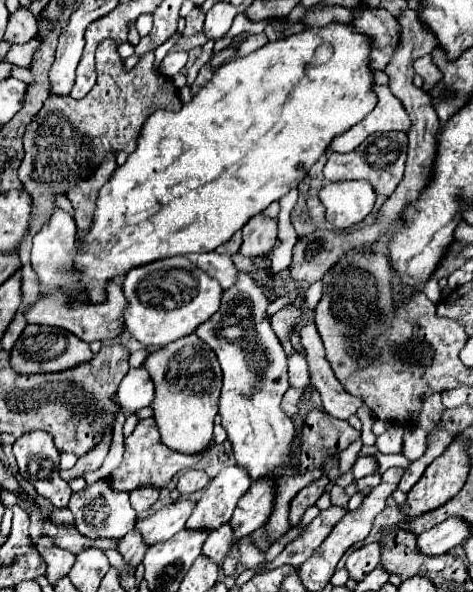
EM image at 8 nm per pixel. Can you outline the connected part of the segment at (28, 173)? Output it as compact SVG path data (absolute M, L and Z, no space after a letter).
M105 39L97 47L95 61L97 83L83 99L71 99L71 95L49 95L41 111L27 125L25 157L19 167L19 179L35 203L31 237L43 227L43 223L47 223L47 219L51 219L51 211L55 211L55 195L65 195L71 187L89 179L107 153L125 151L131 155L135 151L139 131L153 111L179 111L183 107L171 77L155 69L153 51L143 55L139 63L127 71L125 59L117 53L117 43Z

